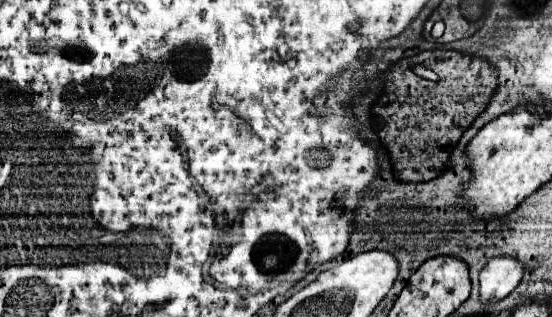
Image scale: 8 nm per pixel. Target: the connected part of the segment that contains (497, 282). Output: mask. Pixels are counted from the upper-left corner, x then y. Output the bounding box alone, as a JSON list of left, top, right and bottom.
[480,256,524,300]

